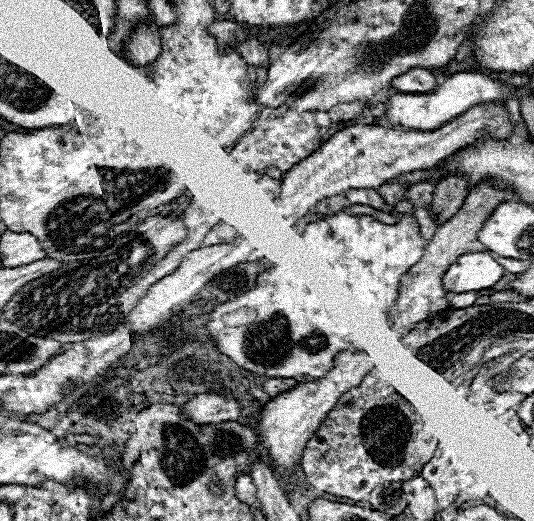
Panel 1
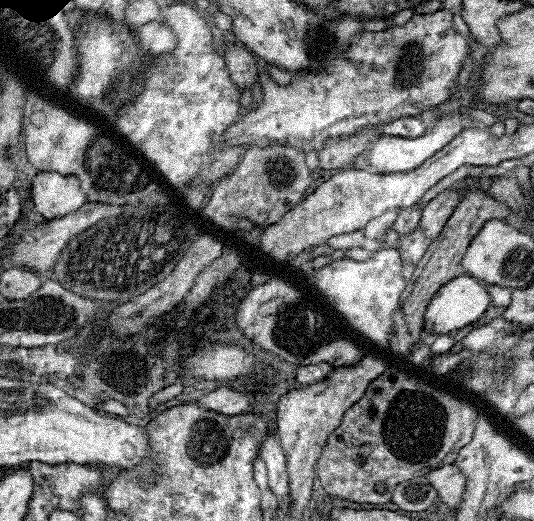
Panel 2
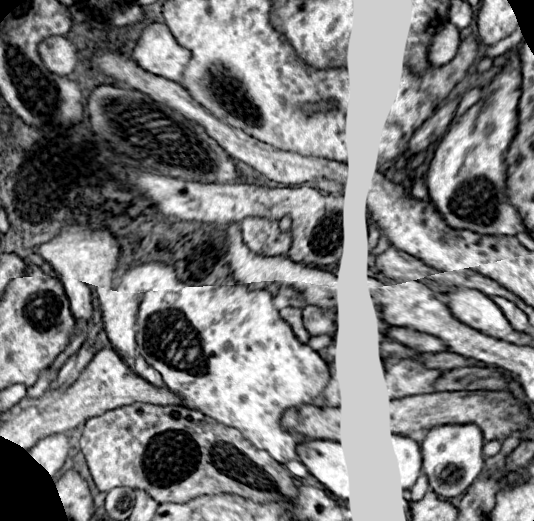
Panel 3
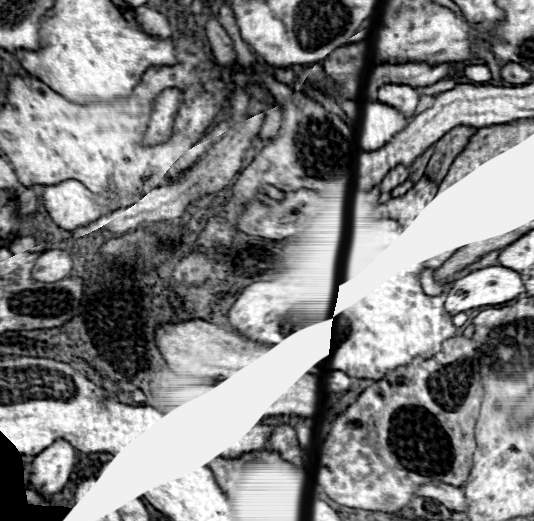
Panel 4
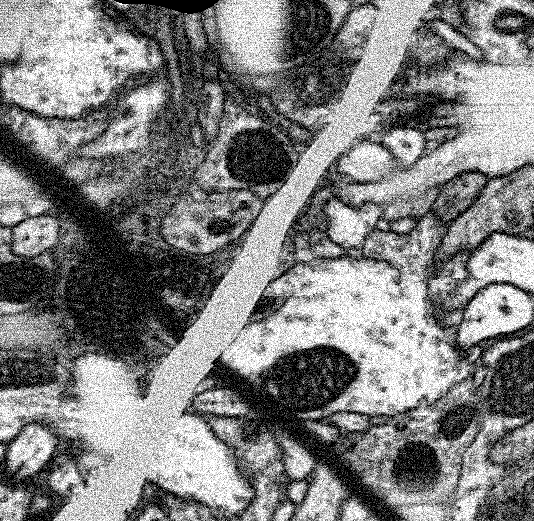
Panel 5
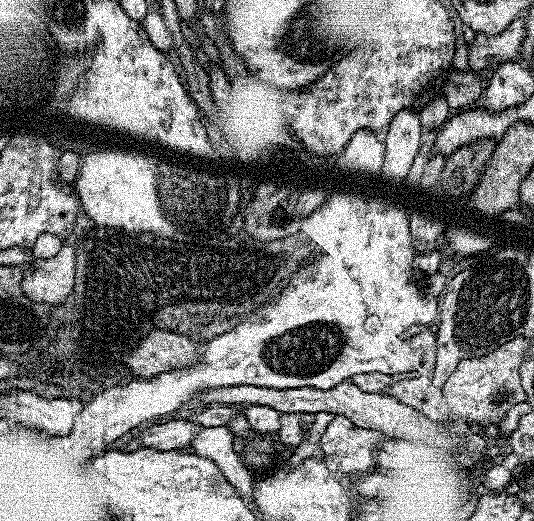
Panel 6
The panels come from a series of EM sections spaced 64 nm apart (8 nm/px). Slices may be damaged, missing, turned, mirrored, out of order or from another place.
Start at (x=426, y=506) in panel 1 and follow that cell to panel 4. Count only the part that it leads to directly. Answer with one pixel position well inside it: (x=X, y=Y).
(x=451, y=497)

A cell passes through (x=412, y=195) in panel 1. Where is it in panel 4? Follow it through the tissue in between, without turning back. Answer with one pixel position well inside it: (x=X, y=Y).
(x=417, y=171)

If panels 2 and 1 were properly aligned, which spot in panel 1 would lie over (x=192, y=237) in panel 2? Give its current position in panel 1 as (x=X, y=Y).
(x=149, y=258)

